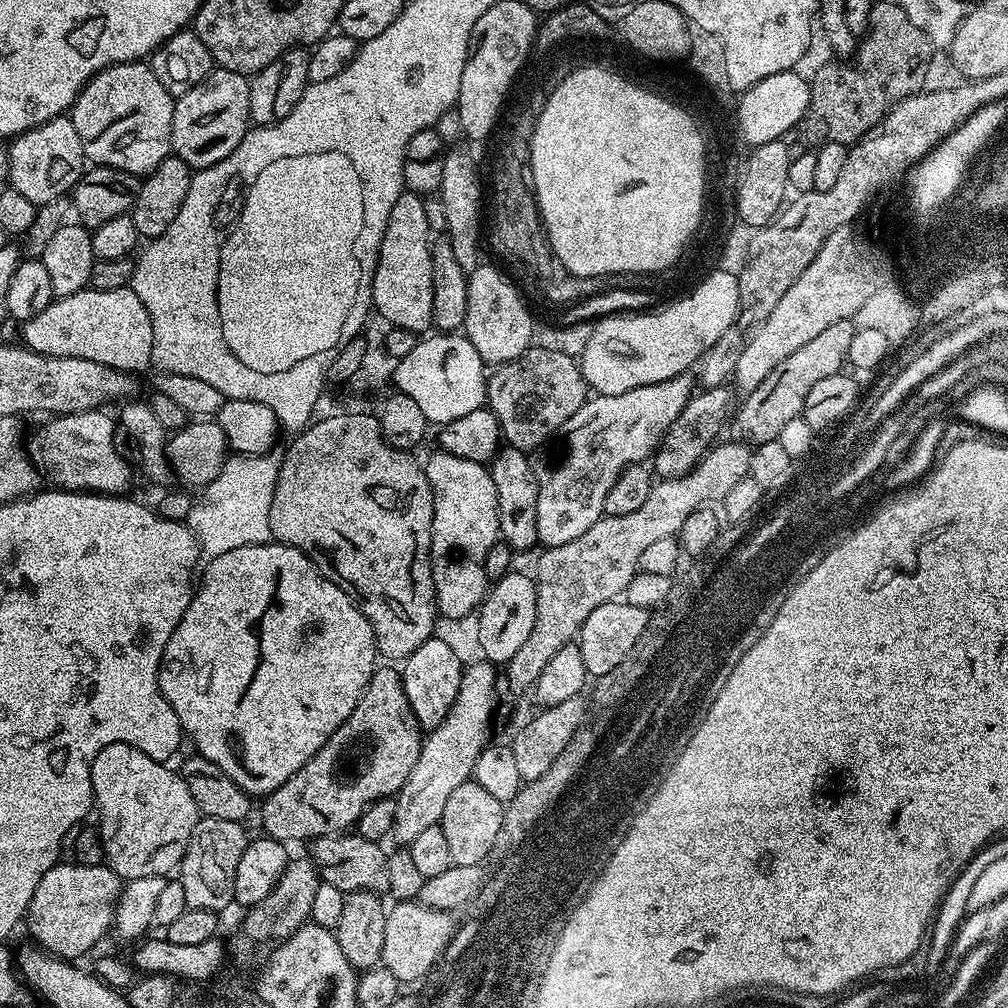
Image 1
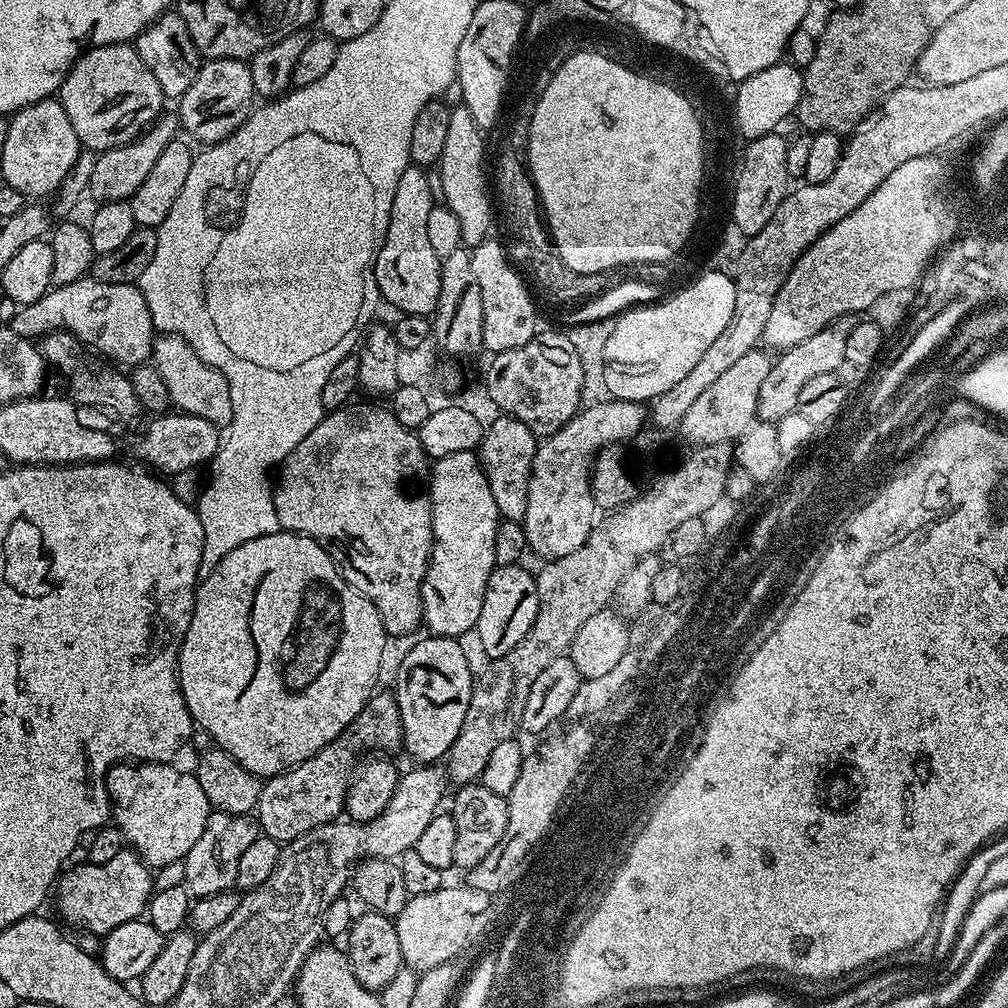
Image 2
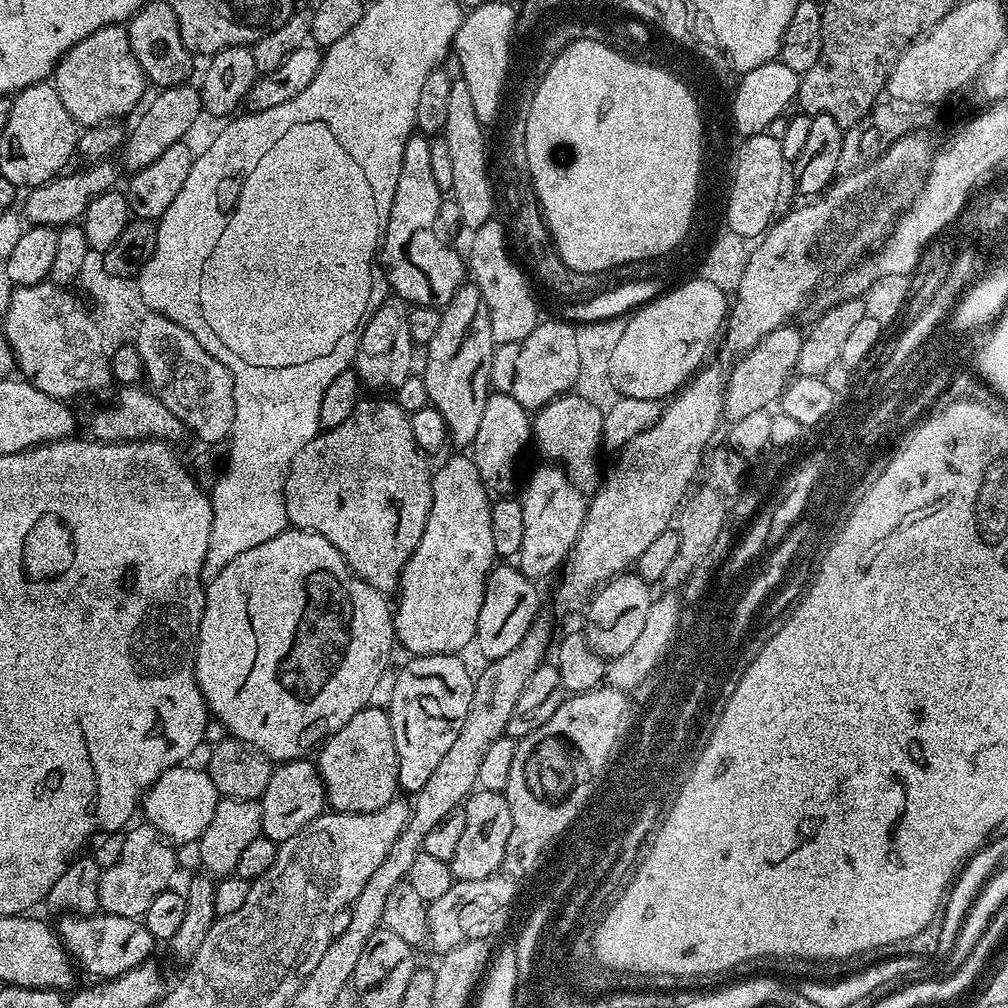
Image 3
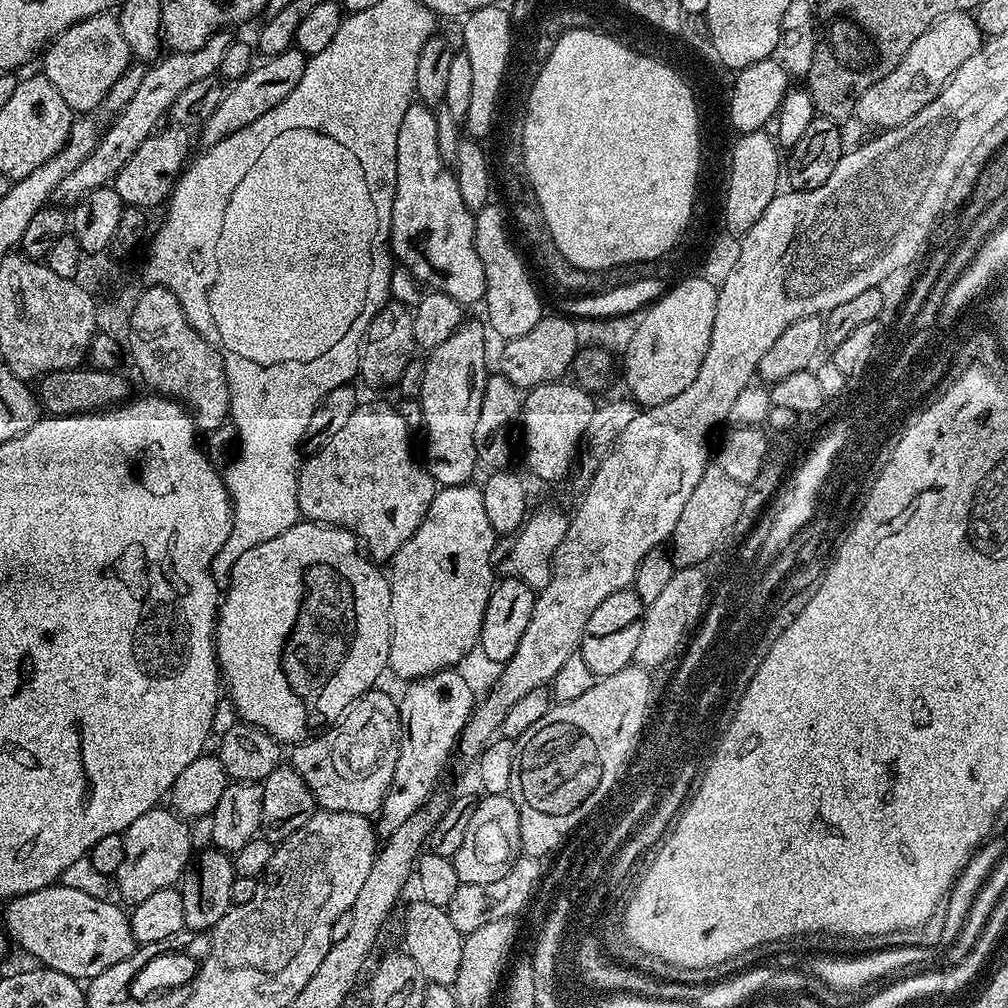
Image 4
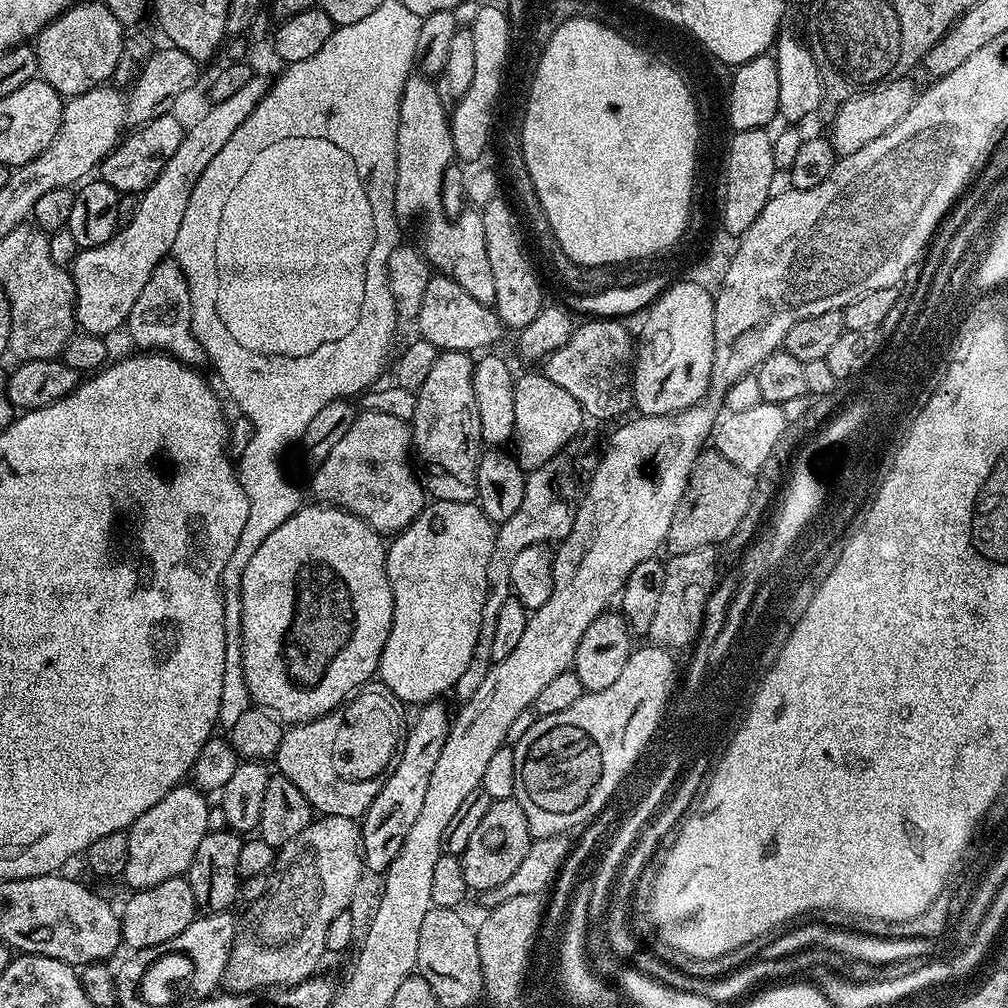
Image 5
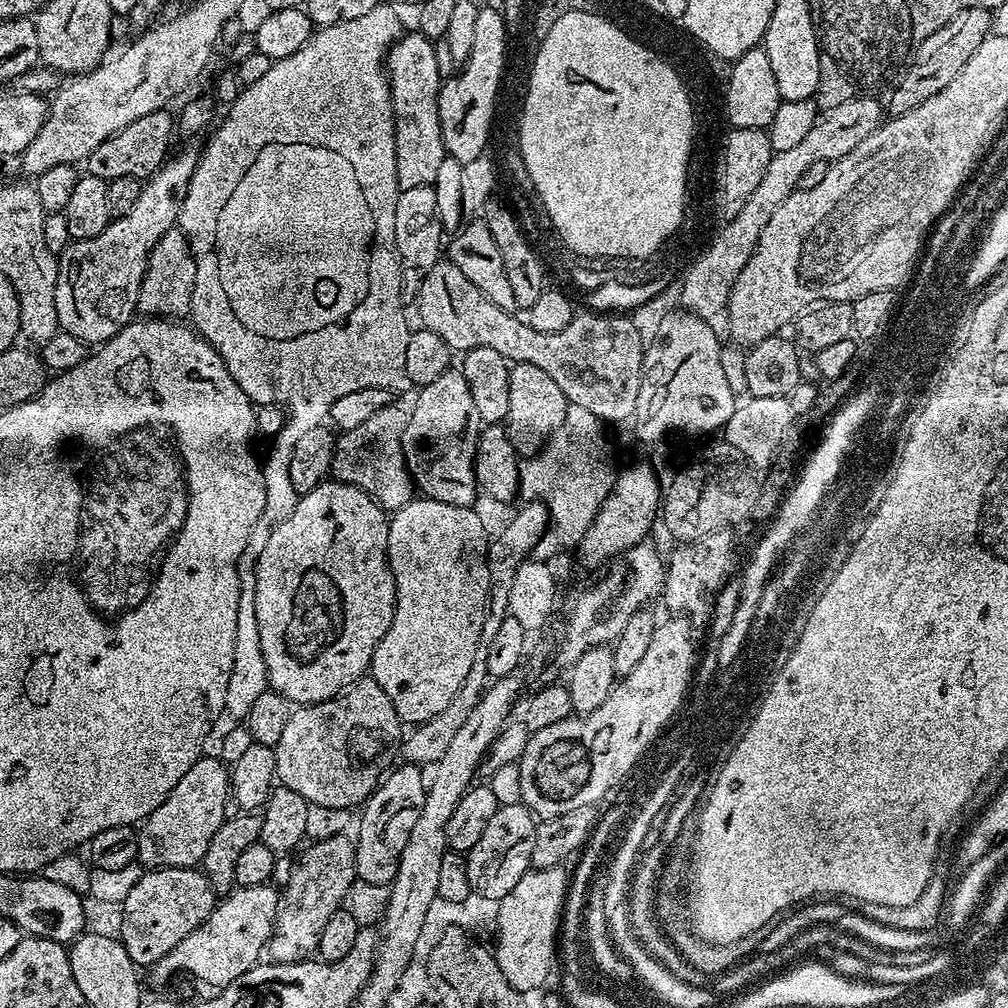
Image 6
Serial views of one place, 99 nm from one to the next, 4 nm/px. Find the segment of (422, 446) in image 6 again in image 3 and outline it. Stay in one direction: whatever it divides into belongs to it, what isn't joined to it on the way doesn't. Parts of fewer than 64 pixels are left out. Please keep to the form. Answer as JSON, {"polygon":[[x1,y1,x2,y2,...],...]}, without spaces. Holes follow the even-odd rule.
{"polygon":[[465,282,440,312,438,330,434,330,434,338,430,338,426,345,428,357,425,358,422,369,429,405,436,408,438,414,442,414,448,427,448,439,453,445,456,443,460,447,457,449,467,449,474,442,474,434,478,434,478,426,482,423,482,410,486,410,490,395,492,353,497,347,490,330,490,310,486,306,486,298,482,298,482,290,478,290,476,284]]}

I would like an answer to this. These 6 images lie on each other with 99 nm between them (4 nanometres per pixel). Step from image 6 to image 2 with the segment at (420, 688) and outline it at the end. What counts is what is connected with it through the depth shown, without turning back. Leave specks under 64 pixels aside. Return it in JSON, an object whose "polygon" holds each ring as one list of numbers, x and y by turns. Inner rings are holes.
{"polygon":[[463,452,462,454,446,454,446,458,435,461,430,468,430,495,432,497,432,555,428,557,428,569,422,582,422,610,424,618,423,627,434,636,450,636,464,638,471,633,478,622,478,614,482,614,482,598,486,598,486,582,490,578,493,568,497,567,494,558,494,534,498,534,500,525,500,511,494,503,494,494,490,494,490,482,486,482,486,474,480,469,480,458,476,452]]}

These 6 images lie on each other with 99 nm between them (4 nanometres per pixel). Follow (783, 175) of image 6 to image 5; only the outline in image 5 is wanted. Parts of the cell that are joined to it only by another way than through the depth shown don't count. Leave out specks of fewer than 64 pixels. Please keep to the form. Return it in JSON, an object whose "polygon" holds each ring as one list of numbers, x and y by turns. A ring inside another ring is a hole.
{"polygon":[[889,78,882,84,876,84,872,88,867,88,864,92,859,92,857,96,851,96,845,104,838,110,835,120,831,121,830,139,832,149,837,157,854,154,854,150,862,150,866,142,874,142,874,138,882,138,886,130,898,126,902,118,914,106,918,95,918,88,911,84,908,78]]}

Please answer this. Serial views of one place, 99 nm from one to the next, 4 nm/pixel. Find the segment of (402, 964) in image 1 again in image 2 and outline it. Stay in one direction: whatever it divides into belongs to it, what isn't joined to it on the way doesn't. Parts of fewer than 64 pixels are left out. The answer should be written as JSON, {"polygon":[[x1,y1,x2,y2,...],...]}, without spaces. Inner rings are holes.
{"polygon":[[445,886,434,890,434,894,409,896,406,906,394,918,398,946,402,946,402,958,407,967,417,974,430,970,434,966,455,961,455,956,467,953,472,937,485,929,492,919,490,897,478,890,461,886]]}

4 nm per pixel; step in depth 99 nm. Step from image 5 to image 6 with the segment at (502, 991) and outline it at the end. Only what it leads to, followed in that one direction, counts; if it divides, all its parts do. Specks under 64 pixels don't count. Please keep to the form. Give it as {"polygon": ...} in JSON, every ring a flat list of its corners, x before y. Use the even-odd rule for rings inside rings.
{"polygon":[[563,867,529,870,520,879,518,886,514,886,510,894,499,900,494,927,494,955,506,981,520,992,545,987,548,975,552,972,552,963,553,966,557,963,557,932,560,929,560,917,570,877,564,871]]}

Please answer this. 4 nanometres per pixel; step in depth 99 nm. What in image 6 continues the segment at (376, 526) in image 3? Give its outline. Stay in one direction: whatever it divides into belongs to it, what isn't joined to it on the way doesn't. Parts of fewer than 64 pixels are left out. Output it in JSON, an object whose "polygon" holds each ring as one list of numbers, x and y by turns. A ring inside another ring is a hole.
{"polygon":[[389,406,366,418,362,426,343,433,337,439,331,475,368,495,385,510,406,506,414,498,414,485,404,463,404,431,408,425,405,409]]}

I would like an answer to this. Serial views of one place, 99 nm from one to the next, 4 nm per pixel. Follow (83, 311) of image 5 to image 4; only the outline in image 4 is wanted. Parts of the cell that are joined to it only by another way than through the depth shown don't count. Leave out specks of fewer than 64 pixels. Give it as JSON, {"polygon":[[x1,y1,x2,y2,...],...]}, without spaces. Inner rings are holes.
{"polygon":[[293,46,282,54,267,57,260,63,257,63,241,80,235,81,225,91,214,114,210,114,210,118,204,121,199,129,201,145,204,148,222,142,222,138,242,130,242,126,250,126,250,122,254,122,257,118,262,118,262,114,274,110,274,106,278,106,278,102,285,100,290,94,290,90,294,90,294,86,298,86,298,82,302,82,302,74,308,65,308,57,299,48]]}

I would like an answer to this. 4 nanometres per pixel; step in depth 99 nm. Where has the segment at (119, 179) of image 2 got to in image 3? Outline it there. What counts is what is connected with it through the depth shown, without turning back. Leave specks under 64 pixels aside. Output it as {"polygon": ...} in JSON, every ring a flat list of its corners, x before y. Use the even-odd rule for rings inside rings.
{"polygon":[[185,82,176,84,172,88,159,89,155,93,157,96,152,101,150,101,151,99,147,101,148,109,144,113,141,111,135,117,135,119,137,118,136,125,131,125,118,152,121,160,119,163,122,168,122,163,124,163,125,173,131,174,150,166,150,162,154,162,154,158,158,158,170,146,181,143,187,137,184,135,195,126,196,119,202,116,199,87,192,85,191,88,190,85,191,83]]}

